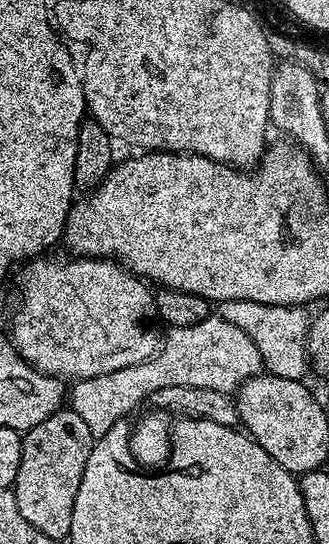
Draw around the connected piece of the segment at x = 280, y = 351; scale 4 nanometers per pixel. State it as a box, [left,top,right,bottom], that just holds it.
[218,301,310,380]

